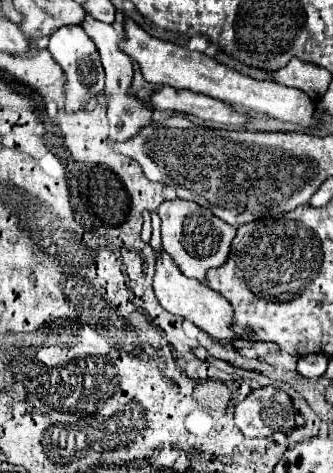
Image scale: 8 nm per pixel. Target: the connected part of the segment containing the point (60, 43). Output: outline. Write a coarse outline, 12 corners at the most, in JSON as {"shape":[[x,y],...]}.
{"shape":[[64,26],[48,50],[66,74],[68,114],[104,94],[104,68],[84,28]]}

